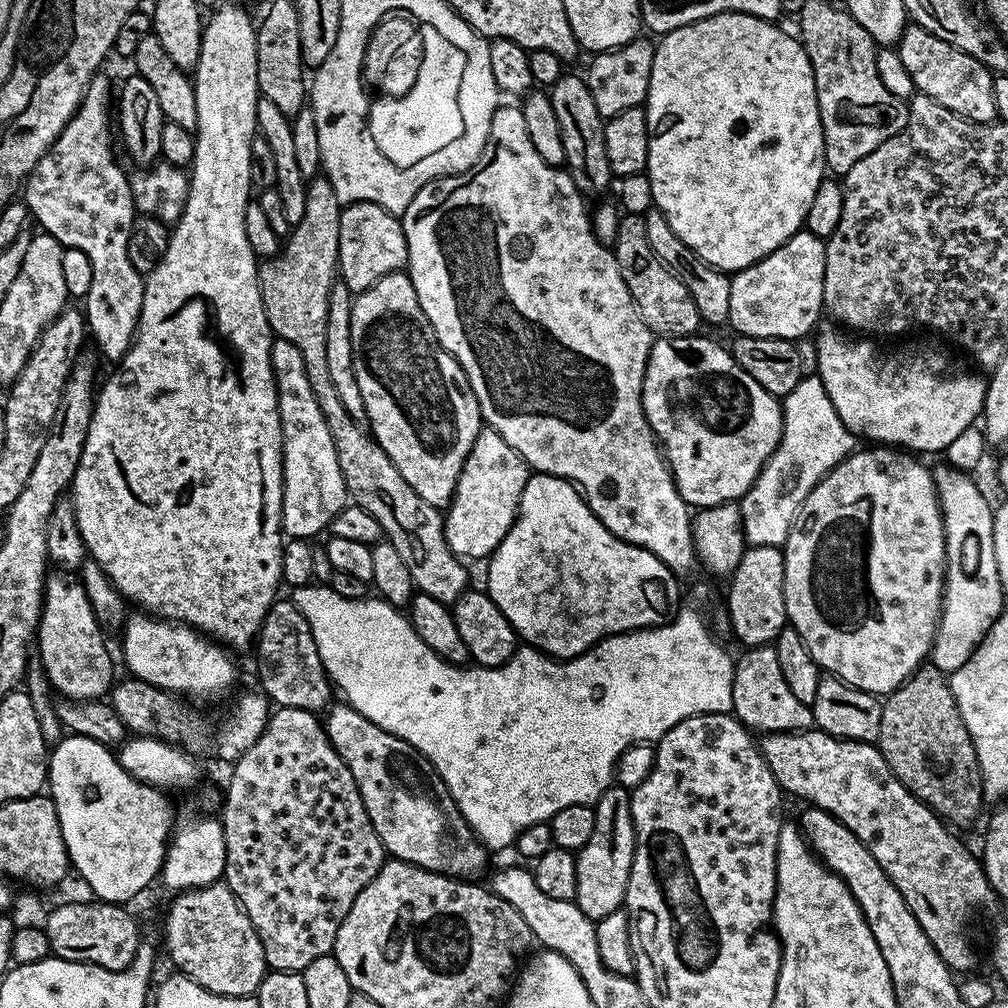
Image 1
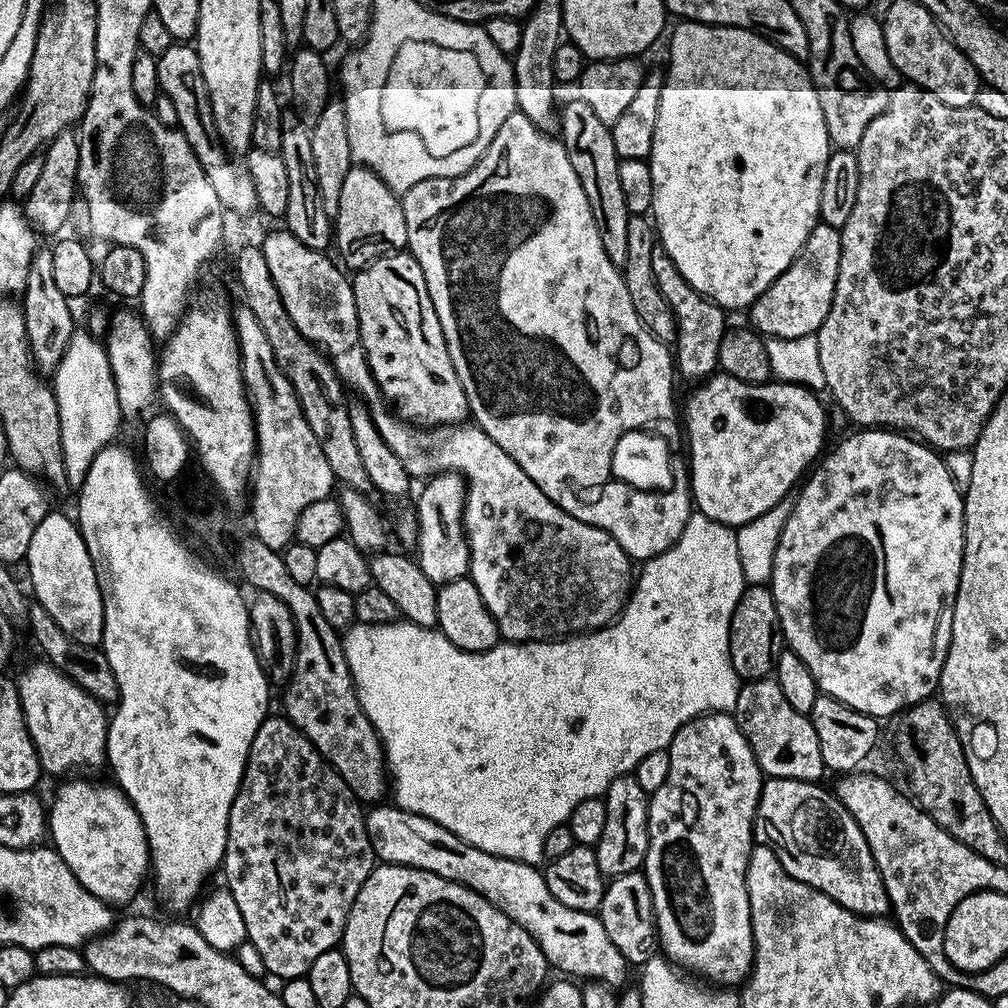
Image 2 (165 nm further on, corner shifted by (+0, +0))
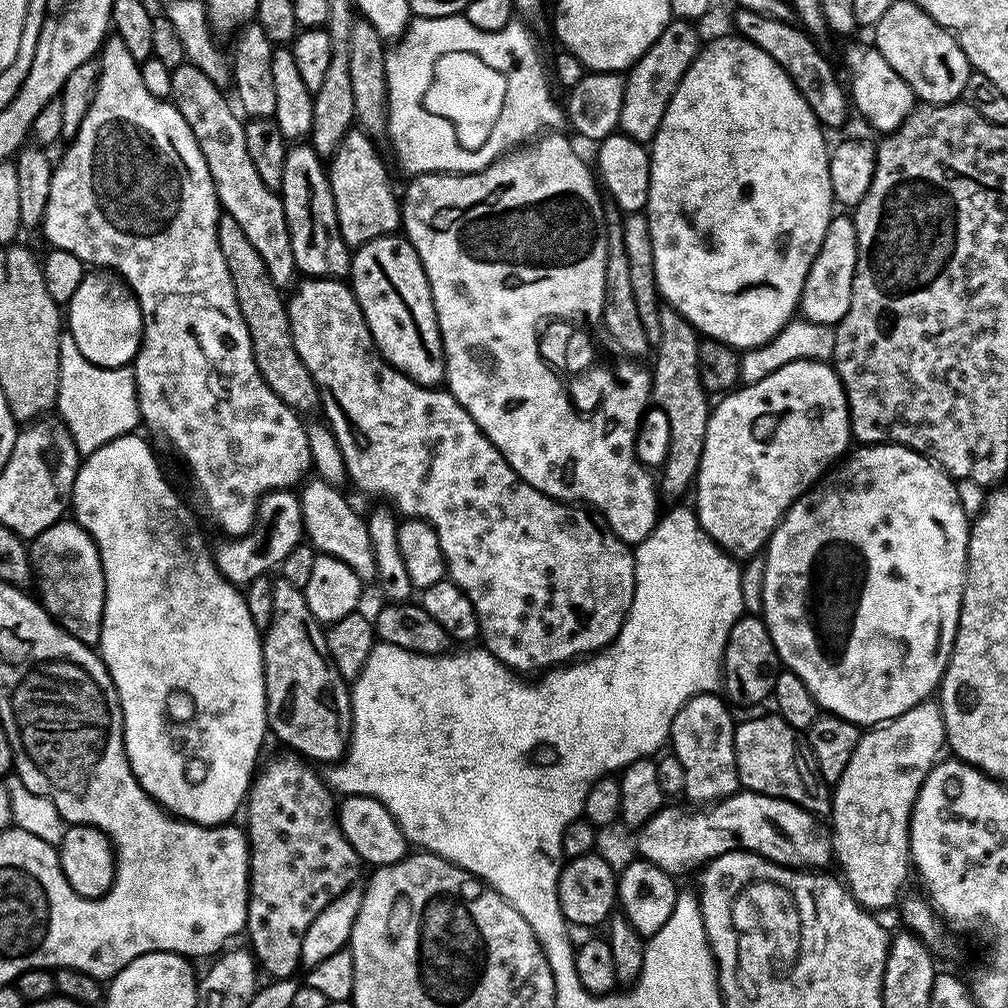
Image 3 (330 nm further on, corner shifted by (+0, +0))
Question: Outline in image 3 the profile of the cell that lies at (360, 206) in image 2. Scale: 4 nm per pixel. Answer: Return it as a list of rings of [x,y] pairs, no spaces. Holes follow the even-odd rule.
[[[353,130],[342,138],[327,165],[328,181],[334,194],[338,226],[349,249],[362,247],[379,236],[393,235],[402,224],[402,204],[392,189],[388,168],[374,141],[365,132]]]

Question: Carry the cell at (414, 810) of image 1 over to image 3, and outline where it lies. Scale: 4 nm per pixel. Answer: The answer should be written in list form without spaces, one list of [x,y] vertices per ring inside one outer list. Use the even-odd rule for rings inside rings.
[[[283,578],[277,579],[273,583],[272,589],[274,590],[274,614],[272,615],[270,626],[262,636],[264,645],[264,693],[266,694],[266,714],[268,715],[268,727],[271,735],[276,735],[288,747],[285,749],[291,750],[309,761],[328,760],[327,762],[339,762],[344,759],[344,754],[348,750],[348,742],[352,739],[352,697],[349,685],[338,674],[338,670],[330,658],[330,650],[326,646],[326,638],[324,637],[325,629],[320,621],[314,618],[314,614],[310,614],[310,606],[306,606],[306,598],[303,591],[290,586],[290,582],[286,582]]]

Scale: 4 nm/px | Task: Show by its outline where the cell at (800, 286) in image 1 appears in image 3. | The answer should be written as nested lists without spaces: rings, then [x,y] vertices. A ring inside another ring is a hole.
[[[833,215],[826,238],[810,266],[810,274],[806,274],[806,282],[802,286],[800,295],[799,315],[810,322],[835,325],[842,318],[846,318],[846,310],[850,310],[850,290],[854,286],[854,274],[858,262],[858,234],[856,233],[856,221],[851,215]]]

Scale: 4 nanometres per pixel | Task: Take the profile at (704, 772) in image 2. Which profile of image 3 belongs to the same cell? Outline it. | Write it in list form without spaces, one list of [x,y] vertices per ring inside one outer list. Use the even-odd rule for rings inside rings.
[[[703,692],[701,696],[690,698],[676,712],[672,720],[672,734],[670,737],[671,755],[682,762],[682,770],[686,770],[686,786],[683,795],[693,800],[696,806],[708,806],[718,800],[725,800],[735,792],[741,791],[738,770],[736,769],[736,755],[734,754],[734,734],[736,724],[728,713],[729,705],[719,695],[711,692]]]

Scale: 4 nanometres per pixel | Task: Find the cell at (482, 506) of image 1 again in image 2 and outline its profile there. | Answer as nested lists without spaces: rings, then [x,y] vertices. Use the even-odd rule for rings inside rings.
[[[442,472],[431,477],[420,492],[414,511],[418,536],[414,559],[422,574],[434,585],[462,580],[468,576],[468,540],[464,536],[464,499],[468,493],[464,477],[456,472]]]

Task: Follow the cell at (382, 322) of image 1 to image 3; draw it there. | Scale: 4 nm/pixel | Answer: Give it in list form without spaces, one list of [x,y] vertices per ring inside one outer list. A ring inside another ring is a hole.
[[[403,235],[379,236],[352,252],[350,287],[384,361],[427,388],[445,383],[444,343],[422,262]]]

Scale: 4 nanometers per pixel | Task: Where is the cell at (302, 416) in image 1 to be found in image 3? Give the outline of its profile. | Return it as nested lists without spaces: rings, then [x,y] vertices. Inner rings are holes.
[[[115,34],[109,35],[103,48],[98,53],[100,65],[100,81],[94,94],[94,102],[90,110],[86,110],[86,118],[82,118],[82,126],[71,137],[68,149],[61,160],[55,161],[50,182],[50,202],[46,206],[42,233],[49,240],[49,245],[58,250],[66,250],[74,254],[85,265],[95,266],[100,270],[115,270],[120,279],[131,288],[142,310],[144,332],[140,335],[140,348],[136,352],[134,371],[136,374],[136,397],[140,403],[141,421],[156,436],[161,436],[182,459],[188,463],[188,472],[204,499],[210,515],[216,524],[224,528],[224,536],[235,538],[251,532],[256,521],[256,508],[260,497],[265,492],[282,492],[297,487],[309,475],[312,467],[310,458],[310,442],[306,442],[305,421],[292,409],[262,378],[258,366],[254,362],[254,350],[250,342],[250,330],[246,330],[246,322],[242,318],[242,310],[238,310],[238,298],[234,294],[234,282],[230,278],[230,270],[226,270],[226,258],[222,258],[222,246],[218,246],[218,222],[222,215],[220,200],[216,197],[216,187],[210,178],[210,170],[206,166],[206,158],[202,158],[202,150],[194,138],[194,130],[182,118],[176,105],[165,102],[161,97],[150,94],[142,83],[140,64],[126,50],[126,42]]]

